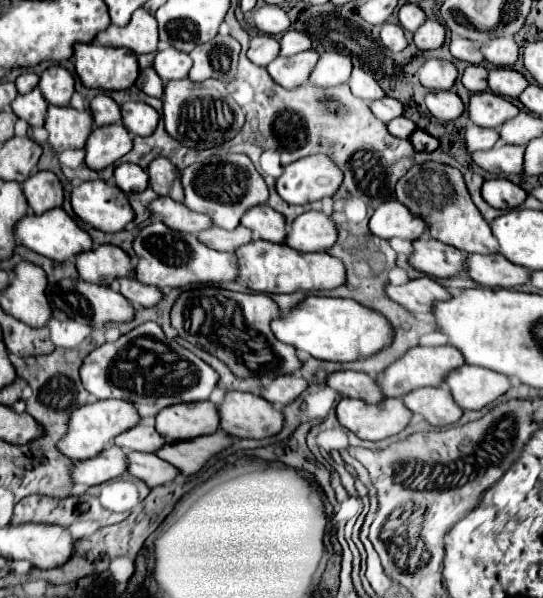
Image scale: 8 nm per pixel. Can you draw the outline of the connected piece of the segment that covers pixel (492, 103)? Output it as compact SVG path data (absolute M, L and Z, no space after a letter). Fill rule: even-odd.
M492 91L474 93L470 95L470 101L468 101L468 115L480 127L496 129L510 117L516 117L518 111L520 109L516 105L512 105L500 95L494 95Z

